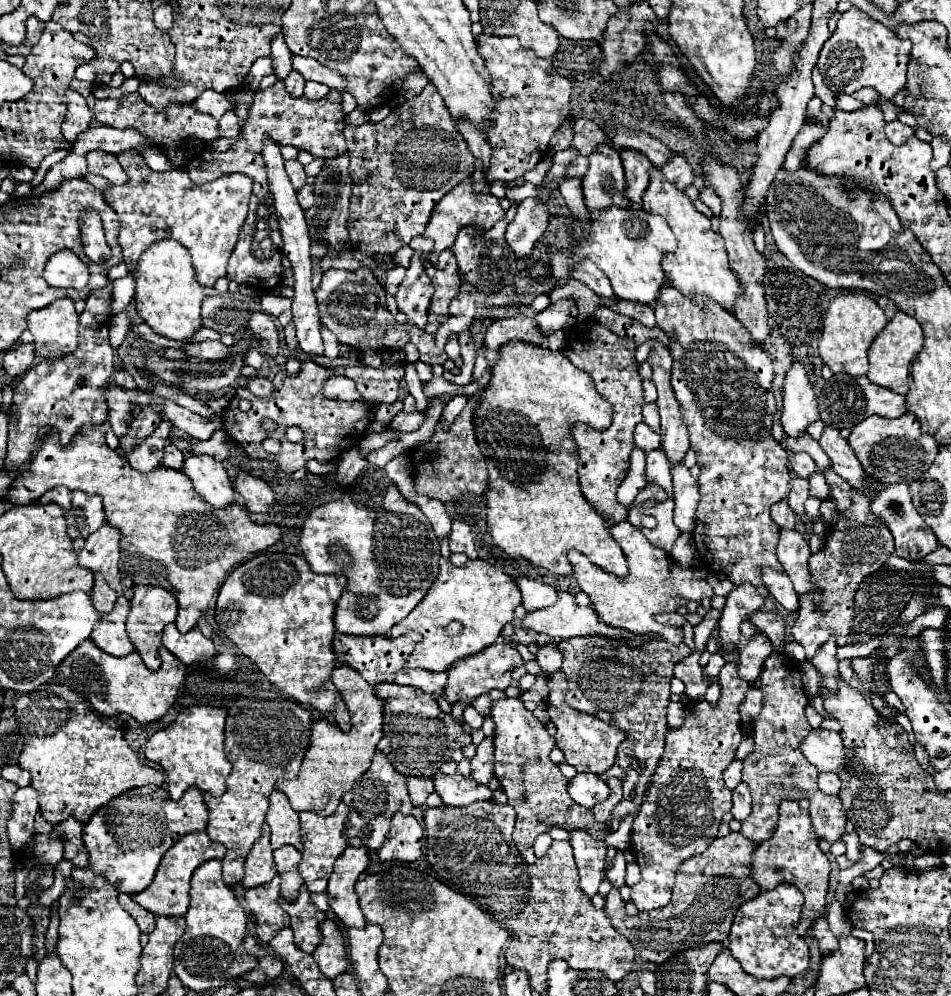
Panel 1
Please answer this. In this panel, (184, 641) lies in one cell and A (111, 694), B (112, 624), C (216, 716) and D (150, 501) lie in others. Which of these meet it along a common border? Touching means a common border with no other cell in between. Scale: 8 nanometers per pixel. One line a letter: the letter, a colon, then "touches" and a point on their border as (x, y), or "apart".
A: touches (173, 654)
B: apart
C: apart
D: touches (182, 631)

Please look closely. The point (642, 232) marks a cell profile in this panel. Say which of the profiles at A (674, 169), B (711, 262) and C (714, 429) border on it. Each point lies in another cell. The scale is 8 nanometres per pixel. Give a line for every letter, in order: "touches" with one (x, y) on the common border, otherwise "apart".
A: apart
B: touches (673, 235)
C: touches (660, 293)

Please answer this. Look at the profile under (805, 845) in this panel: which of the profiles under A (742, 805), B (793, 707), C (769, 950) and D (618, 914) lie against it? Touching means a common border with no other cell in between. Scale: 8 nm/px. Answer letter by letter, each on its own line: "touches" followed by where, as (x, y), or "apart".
A: apart
B: touches (778, 816)
C: touches (801, 906)
D: touches (750, 871)

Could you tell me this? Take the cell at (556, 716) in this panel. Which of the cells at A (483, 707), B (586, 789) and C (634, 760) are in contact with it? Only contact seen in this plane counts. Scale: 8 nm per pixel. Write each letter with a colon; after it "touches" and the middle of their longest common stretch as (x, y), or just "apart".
A: apart
B: touches (588, 771)
C: touches (592, 714)

